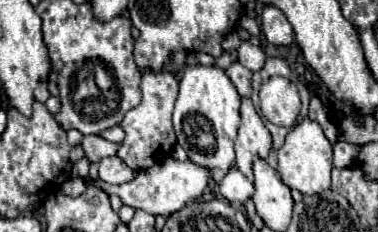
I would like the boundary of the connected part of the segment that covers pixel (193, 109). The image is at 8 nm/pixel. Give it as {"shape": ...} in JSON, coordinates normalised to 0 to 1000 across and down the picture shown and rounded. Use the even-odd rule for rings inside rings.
{"shape":[[[495,284],[489,293],[484,336],[474,353],[474,422],[458,474],[458,552],[468,569],[468,621],[479,621],[495,647],[495,672],[505,698],[548,724],[553,741],[585,733],[590,750],[601,750],[606,724],[616,724],[622,707],[616,612],[627,595],[627,552],[638,517],[632,457],[638,457],[638,414],[627,405],[595,302],[569,293],[569,284]],[[511,543],[542,543],[563,560],[563,586],[574,612],[563,638],[563,664],[548,664],[542,647],[500,612]]]}

